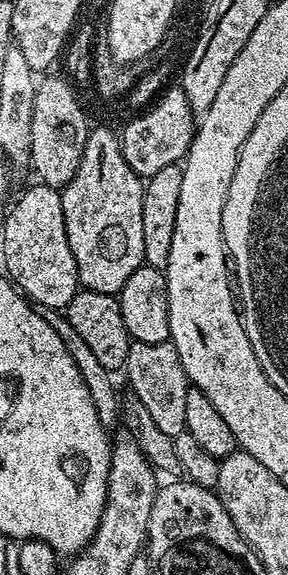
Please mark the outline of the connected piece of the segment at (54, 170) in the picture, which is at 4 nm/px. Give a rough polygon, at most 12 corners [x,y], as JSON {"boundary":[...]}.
{"boundary":[[67,77],[36,83],[30,170],[74,180],[90,121]]}

